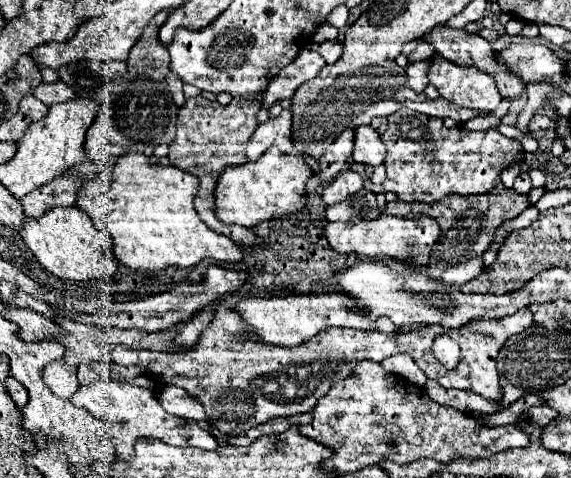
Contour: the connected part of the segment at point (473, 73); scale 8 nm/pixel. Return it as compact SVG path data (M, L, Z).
M439 56L433 58L429 82L437 86L443 98L455 102L457 106L491 112L501 102L501 94L489 74L483 74L473 66L455 66Z

